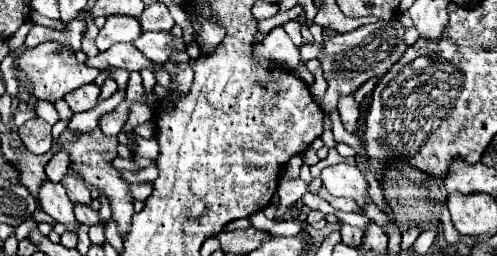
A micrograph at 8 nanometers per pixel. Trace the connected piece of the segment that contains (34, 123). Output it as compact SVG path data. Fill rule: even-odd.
M34 116L34 118L30 118L26 124L22 124L18 128L18 134L20 134L22 142L26 144L26 148L30 152L46 154L52 148L52 134L50 134L50 130L52 130L52 126L46 120Z

